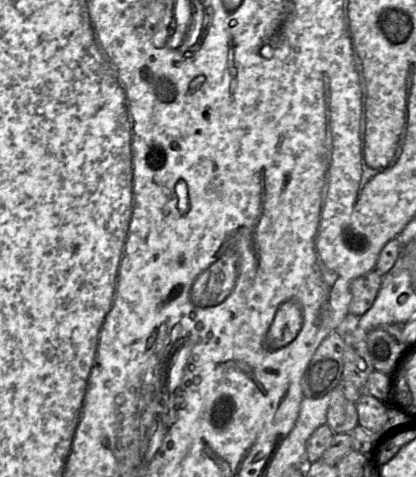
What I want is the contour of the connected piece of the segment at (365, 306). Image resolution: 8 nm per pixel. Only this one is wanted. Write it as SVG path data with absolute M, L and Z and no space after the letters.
M371 270L351 281L350 314L360 317L372 306L382 283L382 276L377 270Z

